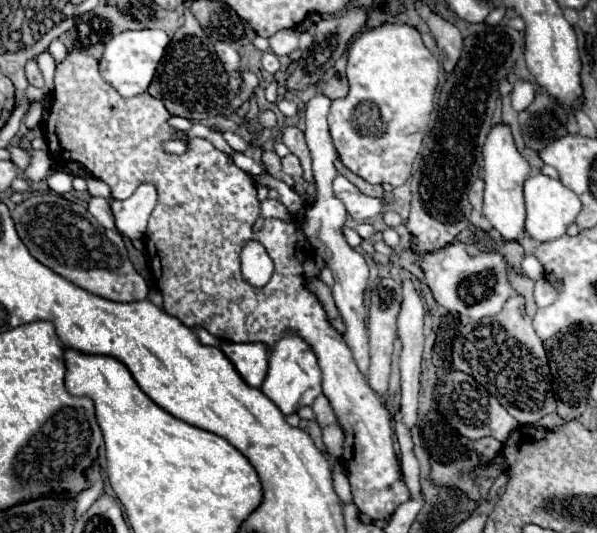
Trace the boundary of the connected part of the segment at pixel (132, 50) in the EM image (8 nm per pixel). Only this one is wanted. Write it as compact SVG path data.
M161 29L123 31L123 33L115 35L105 45L103 57L99 61L99 73L123 97L133 97L133 95L145 93L167 45L169 45L169 35L165 31L161 31Z

